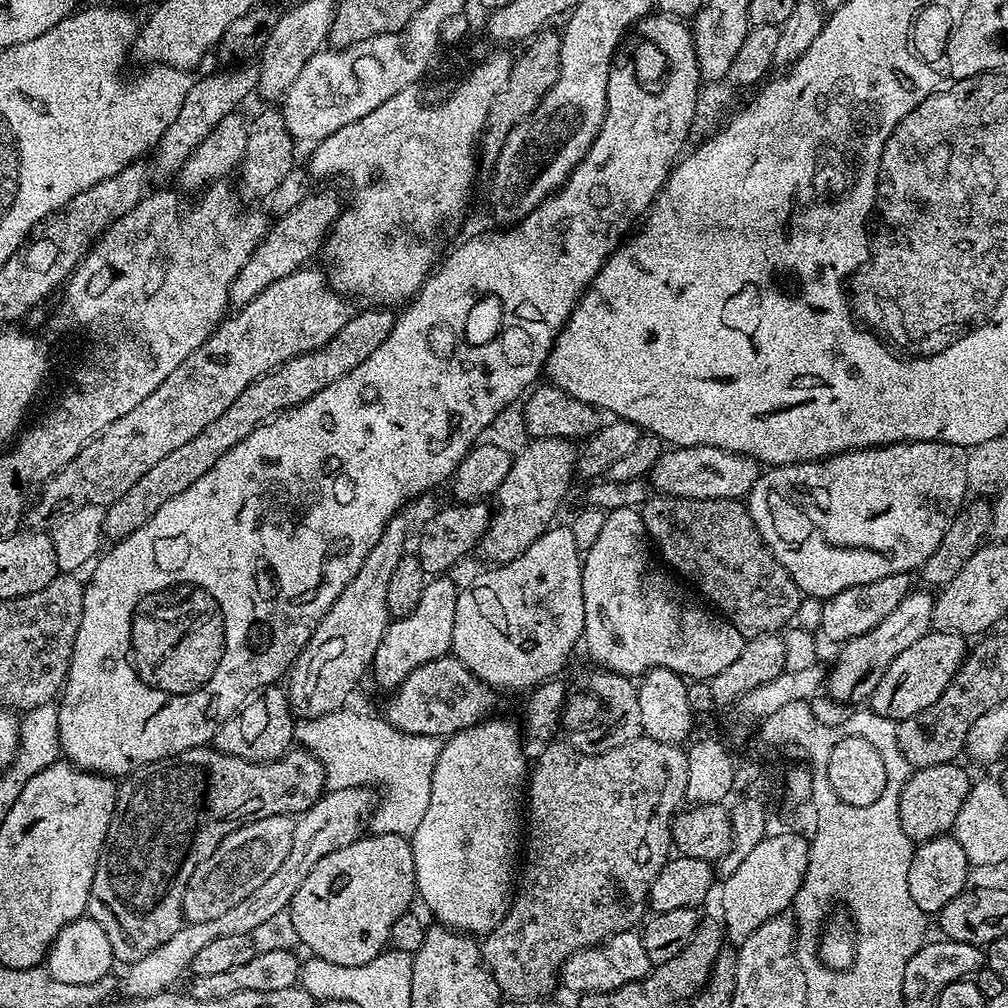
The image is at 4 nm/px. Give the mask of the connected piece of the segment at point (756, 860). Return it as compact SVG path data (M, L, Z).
M780 832L777 836L768 834L762 842L758 842L758 846L754 846L754 850L750 850L750 854L746 854L746 858L742 858L734 874L723 877L724 889L720 892L720 908L724 911L722 923L727 939L731 943L733 940L733 945L739 946L743 940L750 938L750 934L754 934L754 930L758 930L758 926L770 922L770 918L785 915L789 911L788 907L793 907L808 870L809 843L807 835L799 836L796 832Z

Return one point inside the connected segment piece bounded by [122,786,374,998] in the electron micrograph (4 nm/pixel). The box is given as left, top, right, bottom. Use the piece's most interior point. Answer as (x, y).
(334, 821)

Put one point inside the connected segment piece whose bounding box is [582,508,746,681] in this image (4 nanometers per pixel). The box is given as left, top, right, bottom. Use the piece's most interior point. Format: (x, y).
(637, 618)

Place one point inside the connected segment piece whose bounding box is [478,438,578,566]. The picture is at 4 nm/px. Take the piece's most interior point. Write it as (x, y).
(527, 501)

